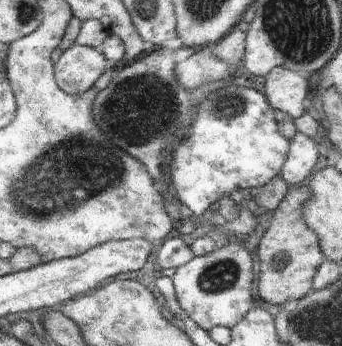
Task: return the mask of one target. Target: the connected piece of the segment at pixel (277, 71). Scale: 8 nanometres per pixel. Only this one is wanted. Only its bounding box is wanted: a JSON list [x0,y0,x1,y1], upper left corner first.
[265,67,307,119]

